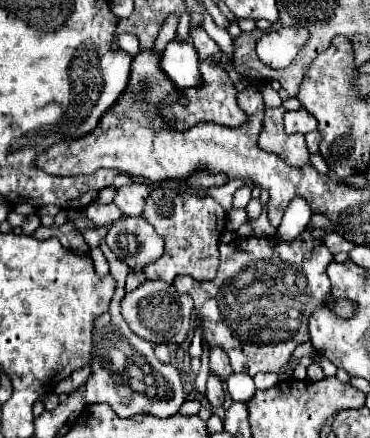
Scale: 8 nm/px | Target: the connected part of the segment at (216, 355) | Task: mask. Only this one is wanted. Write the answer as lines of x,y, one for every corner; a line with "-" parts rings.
211,348
209,352
209,368
215,376
219,376
221,380
227,380
231,376
231,366
229,366
229,358
221,348

